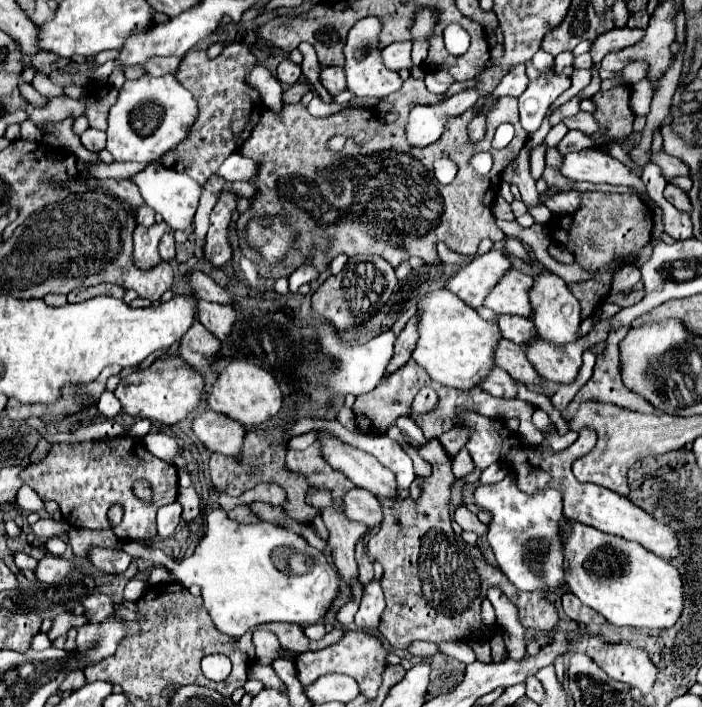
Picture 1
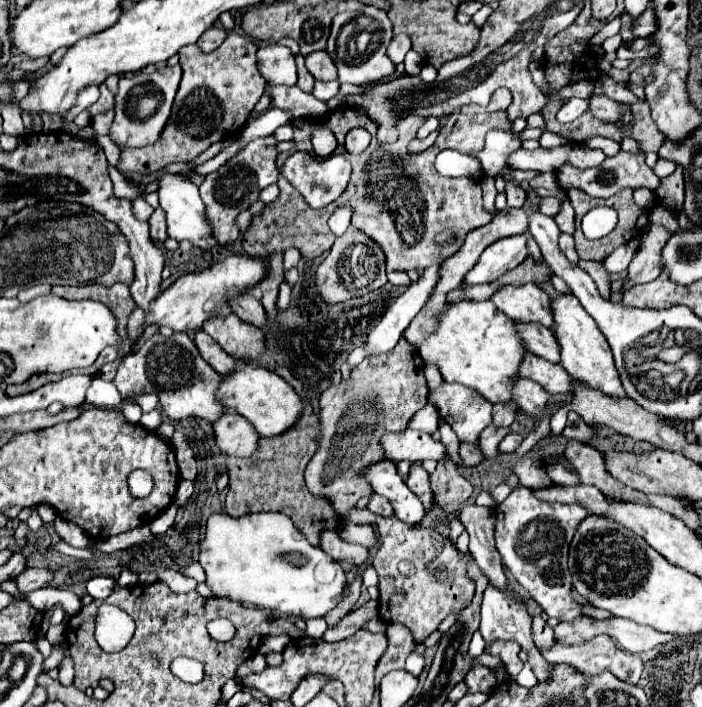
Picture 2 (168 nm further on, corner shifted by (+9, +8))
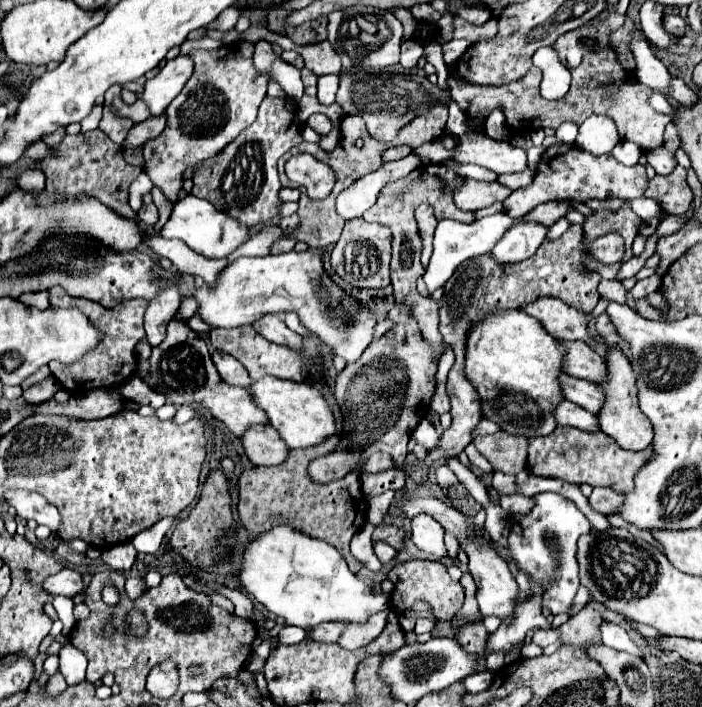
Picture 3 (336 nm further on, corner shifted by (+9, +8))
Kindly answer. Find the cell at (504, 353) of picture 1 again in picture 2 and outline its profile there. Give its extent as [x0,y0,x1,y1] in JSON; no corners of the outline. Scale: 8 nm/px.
[521,353,573,395]

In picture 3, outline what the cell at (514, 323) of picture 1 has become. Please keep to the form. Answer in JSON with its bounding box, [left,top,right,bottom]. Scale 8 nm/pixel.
[559,341,601,381]

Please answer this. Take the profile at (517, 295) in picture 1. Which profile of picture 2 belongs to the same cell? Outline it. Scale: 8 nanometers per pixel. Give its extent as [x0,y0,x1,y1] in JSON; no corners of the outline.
[491,283,553,327]

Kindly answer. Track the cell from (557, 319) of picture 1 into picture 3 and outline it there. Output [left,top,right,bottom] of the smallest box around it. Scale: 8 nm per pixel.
[597,343,653,451]

